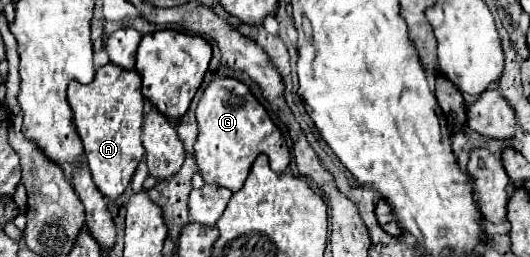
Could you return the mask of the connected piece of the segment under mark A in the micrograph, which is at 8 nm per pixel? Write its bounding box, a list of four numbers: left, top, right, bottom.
[68,63,144,201]

